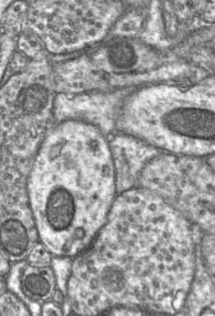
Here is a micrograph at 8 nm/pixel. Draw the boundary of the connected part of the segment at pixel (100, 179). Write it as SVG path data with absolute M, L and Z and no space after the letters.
M66 120L55 124L35 157L27 191L39 240L52 256L78 256L106 224L116 197L109 138L90 123Z

